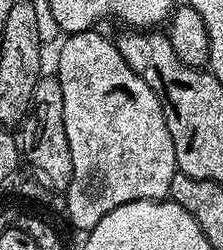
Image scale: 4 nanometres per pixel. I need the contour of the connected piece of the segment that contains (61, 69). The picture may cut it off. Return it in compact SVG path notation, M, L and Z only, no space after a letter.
M91 30L67 35L58 52L56 69L60 90L64 90L64 134L68 134L68 150L72 150L72 182L64 193L66 212L71 226L79 228L82 234L90 232L116 206L137 200L165 201L170 195L174 173L178 171L172 134L168 134L164 110L156 94L124 62L117 43L100 33Z

